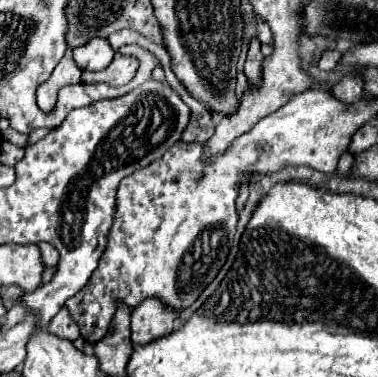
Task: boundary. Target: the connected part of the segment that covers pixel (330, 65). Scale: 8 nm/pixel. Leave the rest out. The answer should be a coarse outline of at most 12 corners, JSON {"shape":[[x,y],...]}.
{"shape":[[326,50],[318,62],[324,72],[334,72],[340,53]]}

